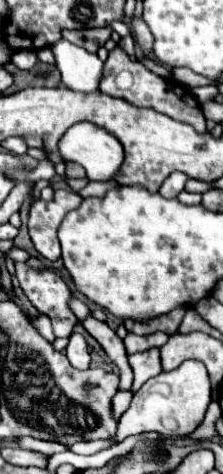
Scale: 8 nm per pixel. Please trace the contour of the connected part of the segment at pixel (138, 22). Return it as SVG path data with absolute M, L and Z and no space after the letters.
M133 18L132 19L133 29L138 40L141 49L145 53L150 53L153 48L154 37L146 25L143 18Z

